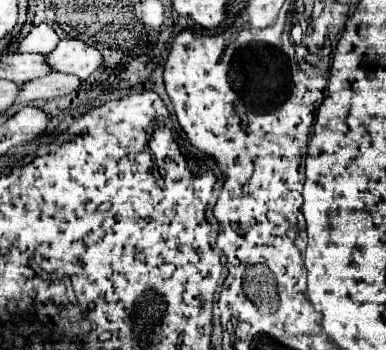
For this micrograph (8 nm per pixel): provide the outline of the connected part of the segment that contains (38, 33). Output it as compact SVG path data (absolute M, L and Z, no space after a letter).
M38 24L24 38L18 40L18 52L34 52L34 54L50 54L58 44L58 36L52 26Z

